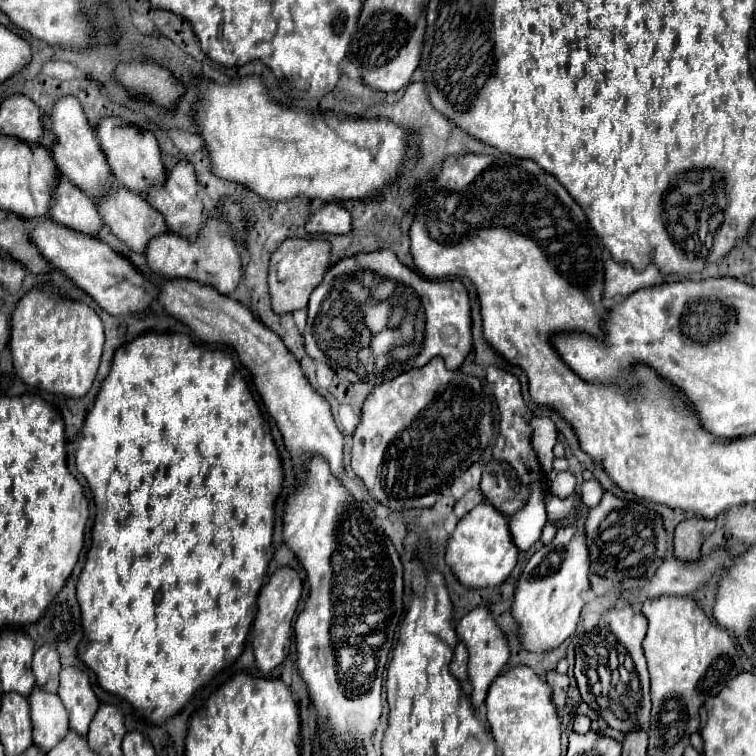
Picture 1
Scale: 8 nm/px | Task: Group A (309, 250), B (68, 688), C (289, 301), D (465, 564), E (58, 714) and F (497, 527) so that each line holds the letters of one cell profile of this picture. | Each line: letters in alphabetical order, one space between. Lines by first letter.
A C
B
D F
E

